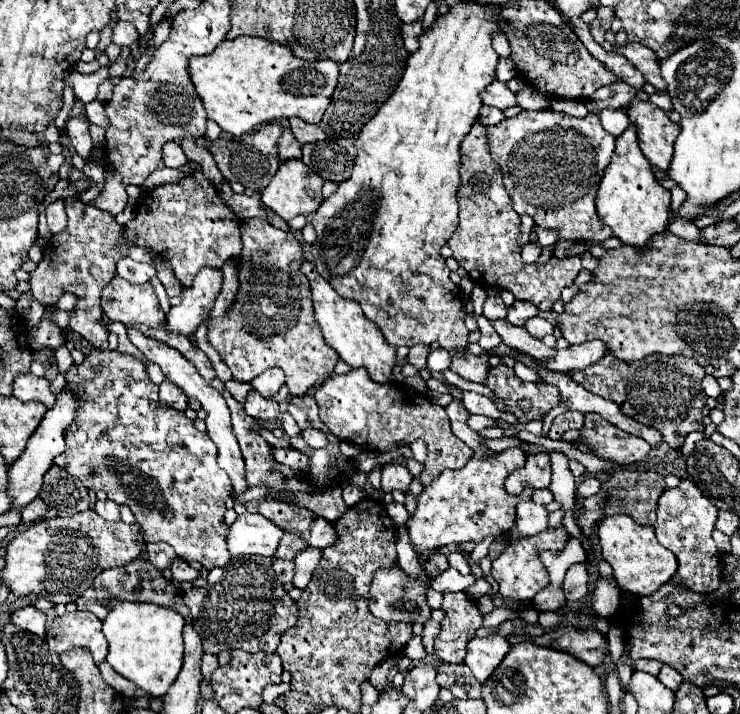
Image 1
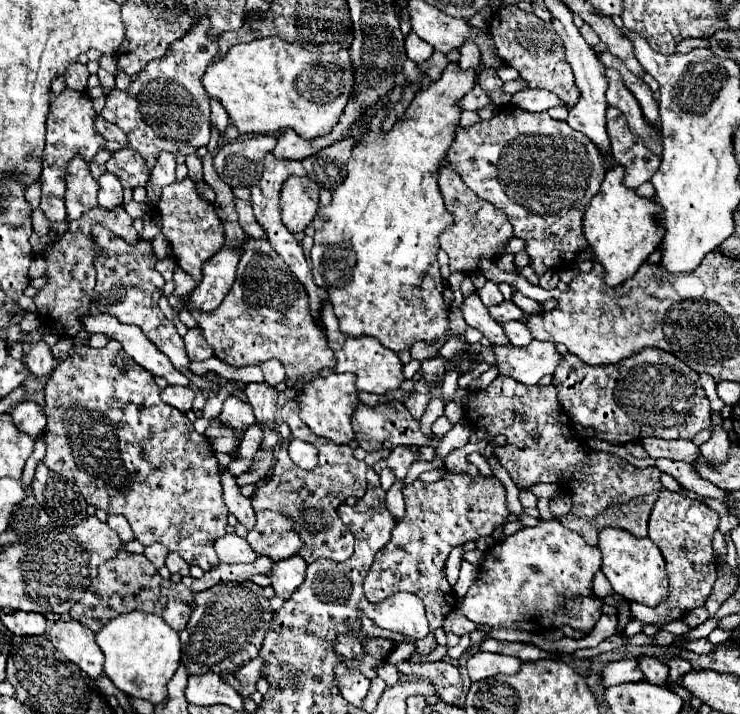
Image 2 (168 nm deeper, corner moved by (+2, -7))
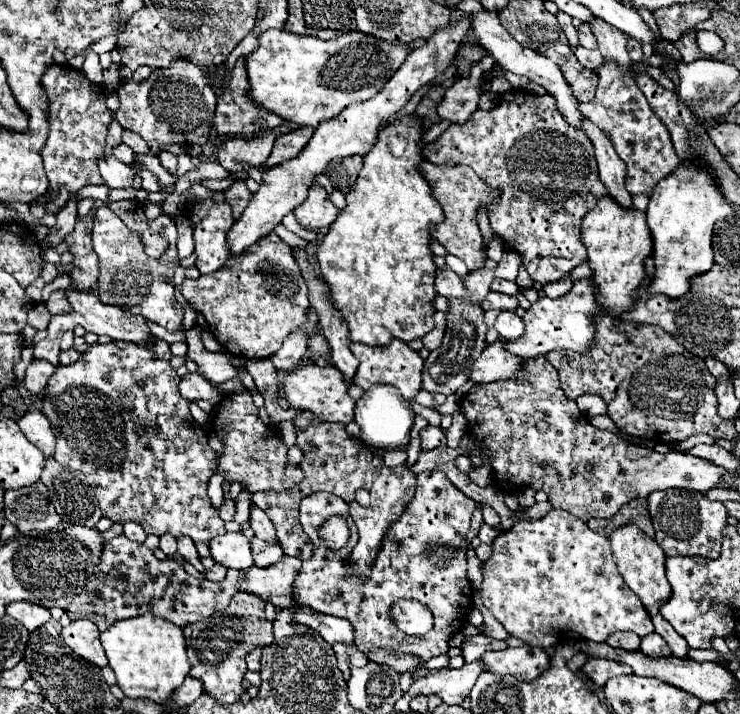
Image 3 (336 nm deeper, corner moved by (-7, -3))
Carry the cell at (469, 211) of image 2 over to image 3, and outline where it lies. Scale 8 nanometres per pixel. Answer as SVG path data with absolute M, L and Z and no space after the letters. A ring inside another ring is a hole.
M422 160L418 164L418 172L428 180L432 188L432 196L436 196L446 216L442 224L430 226L430 234L434 234L434 238L448 250L448 254L458 256L468 266L468 270L480 270L484 266L486 254L482 248L482 234L476 222L476 212L480 206L488 206L488 202L492 202L498 196L498 192L490 190L468 166L450 168L450 166L436 166L430 164L428 160Z

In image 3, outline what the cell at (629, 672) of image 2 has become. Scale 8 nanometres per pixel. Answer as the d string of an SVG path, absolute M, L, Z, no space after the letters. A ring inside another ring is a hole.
M590 658L584 666L582 666L582 672L598 686L604 686L608 678L614 678L614 676L622 676L622 674L632 674L632 668L630 666L622 666L620 662L614 662L614 660L606 660L606 658Z

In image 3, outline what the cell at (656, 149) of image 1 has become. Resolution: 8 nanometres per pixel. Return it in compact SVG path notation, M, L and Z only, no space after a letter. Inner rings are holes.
M598 16L590 20L590 28L598 40L598 50L602 52L604 60L614 58L624 70L628 70L632 62L626 52L626 42L630 36L626 36L626 32L618 32L618 28L610 28L610 24L602 22Z

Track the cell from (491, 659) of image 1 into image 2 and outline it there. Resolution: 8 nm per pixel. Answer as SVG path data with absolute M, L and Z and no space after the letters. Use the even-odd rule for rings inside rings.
M481 650L475 652L467 660L471 682L479 682L479 680L485 680L495 674L515 674L519 670L519 666L521 666L519 658L493 654L493 652L481 652Z

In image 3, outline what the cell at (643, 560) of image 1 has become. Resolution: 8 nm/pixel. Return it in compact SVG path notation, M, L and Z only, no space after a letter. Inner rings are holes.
M636 526L616 528L610 534L610 544L612 544L612 550L614 550L614 562L618 566L618 572L624 576L626 584L630 586L630 590L634 590L640 596L642 604L646 606L646 610L652 616L656 632L670 644L672 654L676 658L686 658L686 652L688 652L686 640L676 630L672 630L672 626L660 614L660 606L666 604L666 600L672 596L672 588L670 588L668 578L666 578L666 572L664 572L664 560L666 560L664 550L658 546L658 542L654 542L650 536L646 536Z

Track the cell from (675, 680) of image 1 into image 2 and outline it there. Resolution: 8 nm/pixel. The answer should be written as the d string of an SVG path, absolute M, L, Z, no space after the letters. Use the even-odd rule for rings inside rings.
M639 656L639 666L645 674L645 680L655 684L655 686L667 686L669 678L669 668L655 660L655 656Z

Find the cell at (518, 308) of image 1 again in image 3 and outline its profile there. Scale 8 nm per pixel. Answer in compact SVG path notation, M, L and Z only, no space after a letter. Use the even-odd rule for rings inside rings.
M488 292L488 296L482 300L480 306L484 310L516 310L518 308L518 298L498 294L498 292Z

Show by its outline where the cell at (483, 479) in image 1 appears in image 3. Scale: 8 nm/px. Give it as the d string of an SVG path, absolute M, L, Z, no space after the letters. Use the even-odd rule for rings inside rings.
M420 472L416 496L406 506L406 512L402 512L402 516L386 530L386 540L382 540L382 548L378 550L378 556L372 564L372 574L358 576L354 568L346 566L354 544L358 542L356 530L350 530L352 534L348 544L336 552L324 548L318 538L318 526L324 522L322 518L344 514L348 524L352 522L348 516L348 504L342 498L326 492L306 496L300 504L300 524L312 540L314 554L310 560L302 562L302 568L294 580L294 602L350 620L354 628L354 640L358 640L362 652L384 648L398 654L410 654L420 660L446 654L450 648L450 638L468 624L466 616L472 610L472 586L466 572L466 534L470 530L474 506L474 500L462 494L444 472ZM400 598L414 598L426 604L434 616L432 632L424 636L408 636L396 628L388 614Z

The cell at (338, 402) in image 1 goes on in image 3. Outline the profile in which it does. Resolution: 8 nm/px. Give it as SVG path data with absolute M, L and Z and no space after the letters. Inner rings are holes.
M302 364L284 378L282 390L284 390L284 398L290 402L292 408L310 410L324 422L348 424L354 420L354 400L348 396L348 384L344 382L342 372L338 372L334 366Z

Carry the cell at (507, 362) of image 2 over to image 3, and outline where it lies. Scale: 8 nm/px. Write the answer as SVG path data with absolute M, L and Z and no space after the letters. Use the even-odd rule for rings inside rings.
M498 340L496 344L484 348L484 352L472 364L468 372L468 380L474 384L490 384L490 382L512 378L520 372L520 362L524 360L510 354L504 348L502 340Z

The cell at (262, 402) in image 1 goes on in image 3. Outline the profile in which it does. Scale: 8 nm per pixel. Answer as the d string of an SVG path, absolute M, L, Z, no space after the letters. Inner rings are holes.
M262 358L262 360L246 360L244 362L244 368L252 374L258 390L262 392L262 396L266 400L266 410L270 412L270 418L274 422L294 420L296 412L300 412L300 410L282 410L278 406L276 394L278 394L280 382L278 382L278 370L274 368L274 364L270 364L268 358Z

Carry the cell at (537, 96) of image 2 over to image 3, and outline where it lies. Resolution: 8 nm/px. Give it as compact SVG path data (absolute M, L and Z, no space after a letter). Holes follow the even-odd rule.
M602 64L598 68L598 88L594 100L580 103L581 112L596 124L612 142L616 154L626 164L626 188L636 194L650 196L654 186L670 176L670 172L676 172L682 160L676 156L670 134L666 132L666 126L658 116L654 116L654 110L650 104L646 104L646 96L636 86L636 72L622 72L618 64Z

